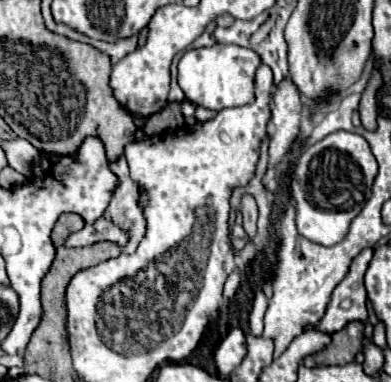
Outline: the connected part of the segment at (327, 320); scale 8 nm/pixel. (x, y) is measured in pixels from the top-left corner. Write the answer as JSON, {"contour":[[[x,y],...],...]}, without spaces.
{"contour":[[[367,248],[351,262],[349,274],[333,290],[327,312],[315,328],[333,334],[333,332],[339,332],[343,326],[347,326],[347,322],[353,322],[353,320],[367,322],[367,292],[363,286],[363,276],[371,262],[371,256],[373,256],[373,250]]]}

